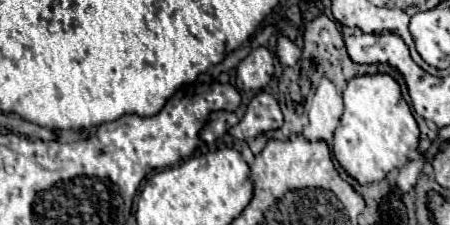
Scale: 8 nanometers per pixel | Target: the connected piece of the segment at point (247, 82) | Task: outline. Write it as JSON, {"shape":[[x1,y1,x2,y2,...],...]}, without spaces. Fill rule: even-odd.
{"shape":[[259,46,251,50,251,54,237,66,237,88,243,92,259,92,263,90,275,74,273,66,273,54,265,48]]}

